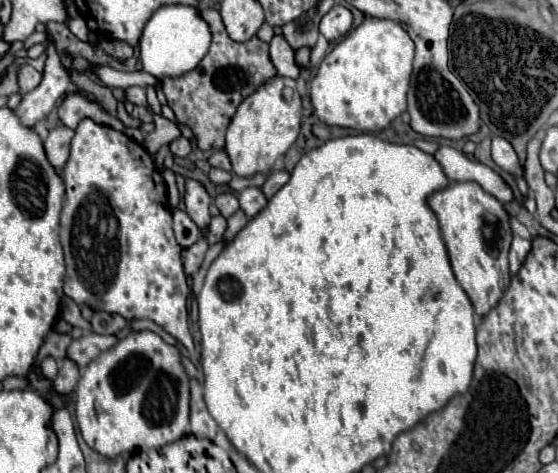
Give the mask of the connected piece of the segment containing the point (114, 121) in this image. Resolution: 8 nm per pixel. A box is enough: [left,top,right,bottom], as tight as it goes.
[59,88,144,144]

